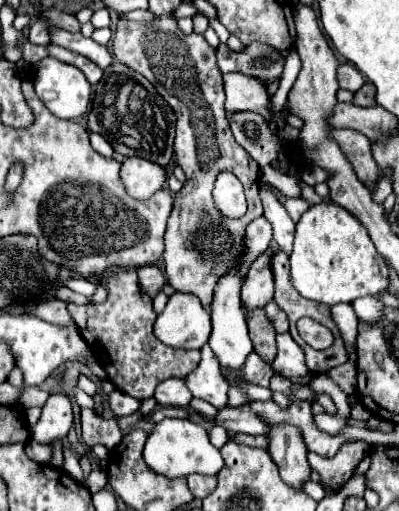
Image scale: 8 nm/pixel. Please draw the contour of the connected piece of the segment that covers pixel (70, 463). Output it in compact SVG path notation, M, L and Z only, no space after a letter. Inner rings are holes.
M64 449L64 465L62 465L62 469L64 469L66 473L70 473L78 483L84 481L84 473L82 473L82 469L80 469L78 457L76 457L70 449Z

